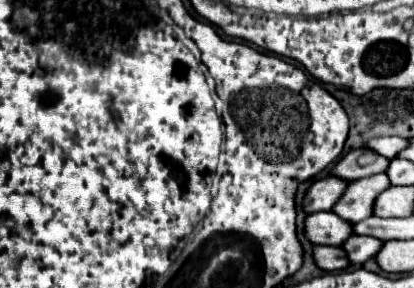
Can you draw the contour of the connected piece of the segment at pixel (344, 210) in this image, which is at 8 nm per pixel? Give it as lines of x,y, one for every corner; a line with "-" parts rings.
384,173
350,181
346,187
346,193
338,199
332,211
338,217
348,219
348,223
358,223
360,219
368,219
372,215
376,195
380,195
380,191
388,187
390,183

